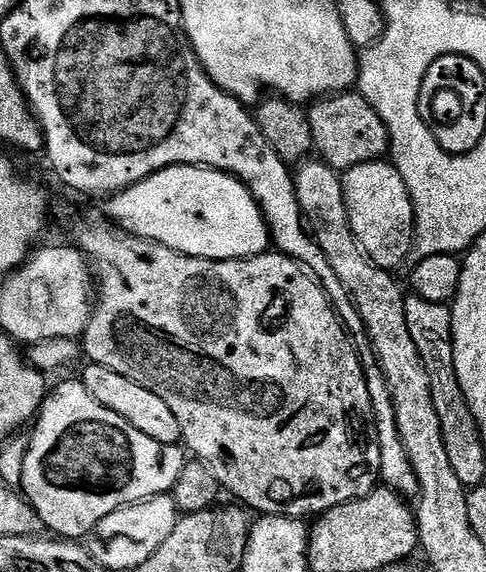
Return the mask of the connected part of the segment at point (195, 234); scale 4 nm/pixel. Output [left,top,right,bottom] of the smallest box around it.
[108,166,271,262]

